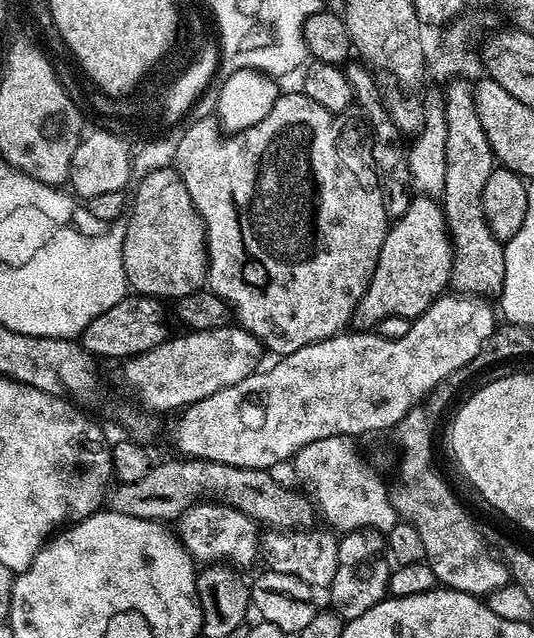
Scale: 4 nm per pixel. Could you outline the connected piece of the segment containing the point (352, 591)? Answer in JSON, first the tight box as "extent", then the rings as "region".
{"extent":[329,529,391,620],"region":[[[373,529],[352,530],[337,539],[338,563],[335,578],[330,582],[329,605],[335,614],[343,620],[349,620],[368,612],[383,598],[387,597],[390,585],[391,563],[386,552],[386,540],[381,533]]]}

